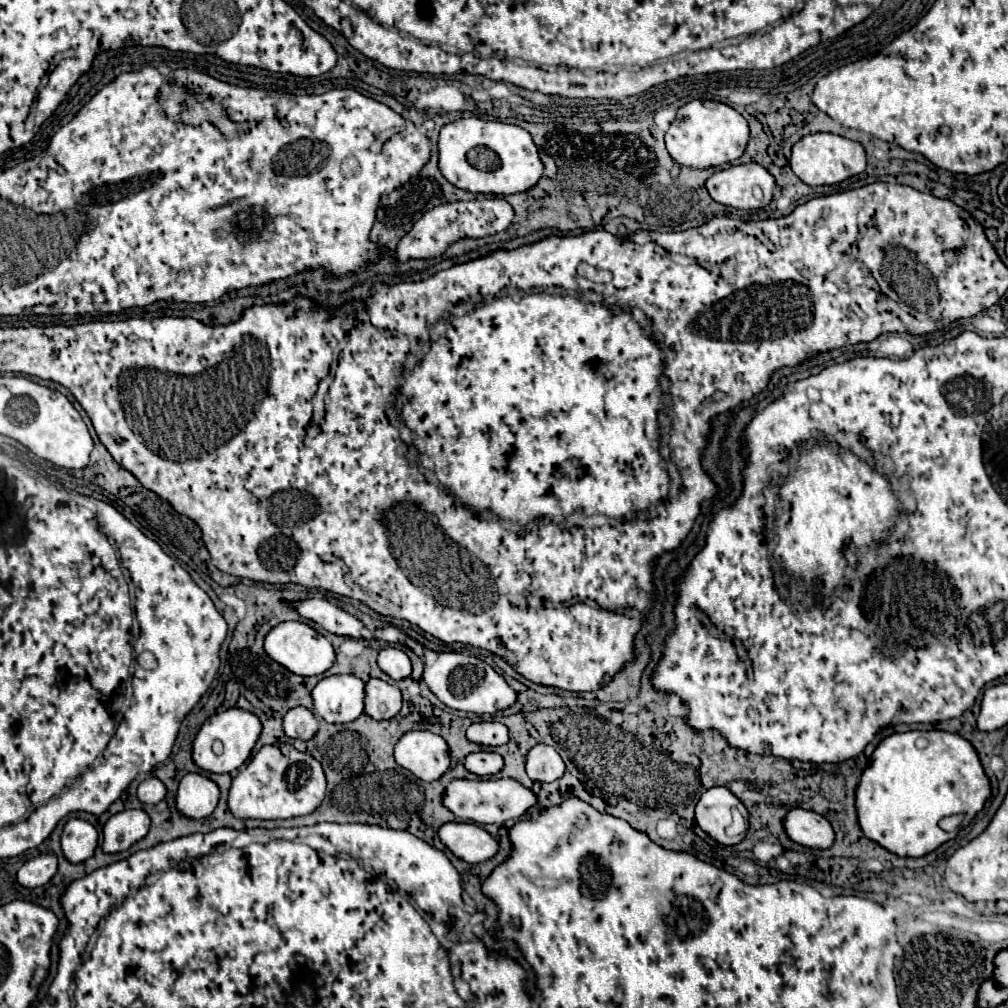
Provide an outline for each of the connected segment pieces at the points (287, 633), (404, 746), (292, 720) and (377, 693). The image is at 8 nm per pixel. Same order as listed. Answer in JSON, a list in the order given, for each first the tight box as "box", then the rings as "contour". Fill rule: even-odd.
[{"box":[264,622,336,676],"contour":[[[282,622],[274,626],[264,638],[264,650],[274,662],[280,662],[280,666],[300,676],[324,674],[334,664],[334,658],[336,658],[332,644],[322,634],[318,634],[312,626],[302,622]]]},{"box":[394,730,450,782],"contour":[[[426,730],[406,732],[394,748],[394,758],[424,782],[438,780],[450,766],[448,744],[444,738]]]},{"box":[284,708,318,742],"contour":[[[292,708],[284,716],[284,732],[288,738],[298,738],[306,742],[318,732],[318,720],[308,708]]]},{"box":[364,680,402,720],"contour":[[[368,680],[366,682],[366,698],[364,712],[374,720],[390,720],[400,712],[402,694],[396,686],[390,686],[384,680]]]}]

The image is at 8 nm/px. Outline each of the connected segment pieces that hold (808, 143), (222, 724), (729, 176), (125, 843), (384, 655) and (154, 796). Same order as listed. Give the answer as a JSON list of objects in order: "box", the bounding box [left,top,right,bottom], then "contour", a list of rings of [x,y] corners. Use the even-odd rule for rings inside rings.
[{"box":[790,134,866,186],"contour":[[[808,134],[800,138],[792,146],[790,156],[792,172],[806,182],[808,186],[824,186],[824,184],[838,184],[846,178],[852,178],[866,168],[866,154],[860,142],[836,136],[836,134]]]},{"box":[192,708,262,774],"contour":[[[230,708],[222,714],[216,714],[216,716],[208,718],[202,724],[200,732],[196,734],[196,738],[192,742],[192,760],[194,760],[196,766],[200,766],[206,772],[216,772],[216,774],[234,772],[248,760],[260,732],[262,732],[262,724],[254,714],[250,714],[246,710],[240,710],[240,708]],[[214,740],[220,740],[224,744],[224,750],[222,750],[220,756],[212,752],[212,742]]]},{"box":[706,164,774,210],"contour":[[[740,164],[714,172],[706,182],[706,190],[724,206],[754,210],[770,202],[774,178],[760,164]]]},{"box":[104,810,150,854],"contour":[[[124,810],[114,814],[104,824],[104,844],[106,854],[116,854],[128,850],[132,844],[142,840],[150,830],[150,818],[144,810]]]},{"box":[378,648,412,680],"contour":[[[384,648],[378,654],[378,666],[382,672],[386,672],[392,680],[404,680],[412,672],[410,658],[398,650],[398,648]]]},{"box":[138,776,166,804],"contour":[[[148,776],[140,786],[138,786],[138,800],[142,804],[158,804],[166,794],[164,784],[156,776]]]}]

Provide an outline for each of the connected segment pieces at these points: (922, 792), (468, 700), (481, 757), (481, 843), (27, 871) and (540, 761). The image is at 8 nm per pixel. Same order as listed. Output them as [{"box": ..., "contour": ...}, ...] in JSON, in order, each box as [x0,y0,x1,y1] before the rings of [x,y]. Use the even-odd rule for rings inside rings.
[{"box":[856,730,990,858],"contour":[[[912,730],[912,732],[896,732],[876,746],[872,762],[864,768],[856,788],[856,812],[862,832],[872,842],[880,844],[892,854],[918,858],[930,854],[940,844],[956,836],[956,832],[944,832],[938,828],[938,822],[944,816],[964,812],[964,826],[966,826],[984,808],[988,796],[990,796],[990,782],[984,774],[976,750],[968,740],[944,730],[932,732]]]},{"box":[416,652,516,714],"contour":[[[416,652],[424,660],[424,682],[452,710],[464,710],[474,714],[494,714],[514,704],[516,692],[506,684],[506,680],[494,672],[492,666],[476,656],[464,656],[460,652]]]},{"box":[464,752,504,776],"contour":[[[472,752],[464,758],[464,766],[476,776],[492,776],[502,770],[504,760],[496,752]]]},{"box":[438,822,498,864],"contour":[[[468,822],[444,824],[438,830],[438,838],[456,858],[468,864],[484,862],[492,858],[498,850],[498,842],[478,824],[468,824]]]},{"box":[18,854,58,888],"contour":[[[40,854],[28,862],[24,862],[24,866],[18,870],[18,882],[26,888],[30,886],[40,886],[46,884],[58,870],[58,860],[54,854]]]},{"box":[526,744,564,782],"contour":[[[536,744],[526,756],[526,772],[536,782],[554,782],[564,774],[564,762],[552,746]]]}]

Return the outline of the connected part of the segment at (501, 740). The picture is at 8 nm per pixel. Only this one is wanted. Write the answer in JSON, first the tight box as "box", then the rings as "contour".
{"box":[468,722,508,748],"contour":[[[474,722],[468,726],[468,740],[496,748],[508,744],[508,728],[502,722]]]}

